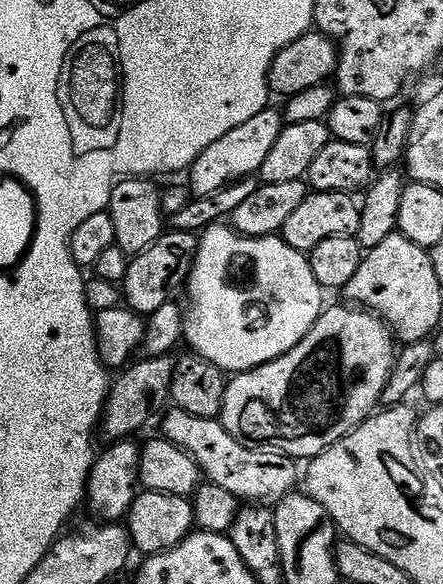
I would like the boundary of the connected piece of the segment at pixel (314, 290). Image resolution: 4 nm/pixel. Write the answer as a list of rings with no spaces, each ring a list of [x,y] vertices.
[[[226,223],[211,225],[209,229],[201,234],[194,265],[191,267],[190,276],[184,286],[185,293],[187,299],[190,300],[188,303],[185,302],[184,305],[185,344],[190,344],[194,348],[191,350],[197,356],[208,359],[214,366],[221,369],[227,375],[246,373],[250,369],[260,367],[264,363],[274,361],[280,355],[292,351],[292,347],[296,347],[296,343],[300,343],[300,339],[304,339],[304,335],[308,335],[308,331],[312,331],[312,327],[317,323],[318,317],[324,308],[324,302],[322,302],[324,290],[320,283],[316,283],[316,275],[312,275],[312,267],[310,266],[310,259],[307,254],[288,247],[288,243],[282,240],[281,236],[246,237]]]

